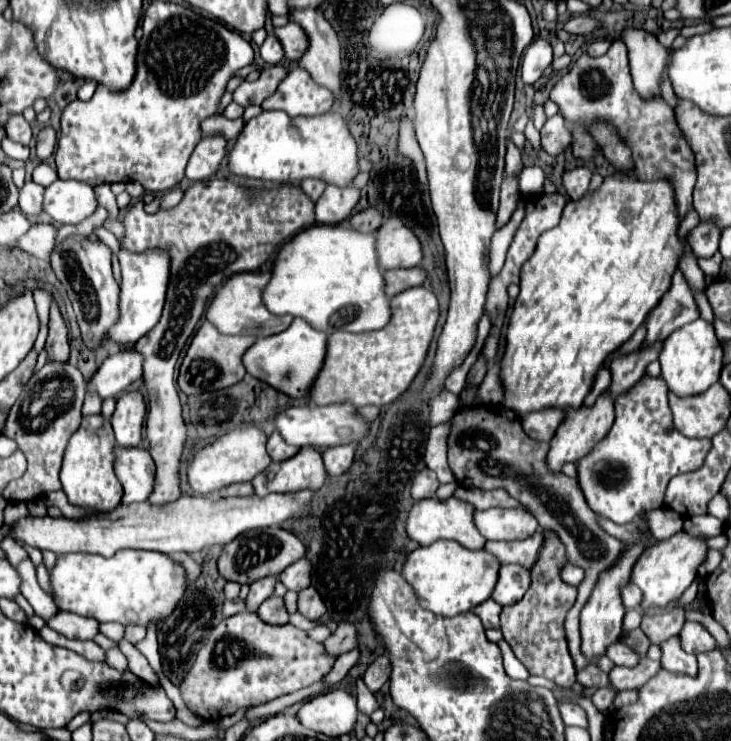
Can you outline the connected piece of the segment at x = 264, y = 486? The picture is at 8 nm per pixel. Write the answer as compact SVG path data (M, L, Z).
M303 447L287 461L271 463L251 483L259 497L269 493L291 493L301 489L321 489L327 481L327 471L321 453L313 447Z

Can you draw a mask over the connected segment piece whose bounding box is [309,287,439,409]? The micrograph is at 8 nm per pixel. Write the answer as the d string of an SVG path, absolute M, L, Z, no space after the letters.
M411 287L391 299L393 317L387 327L369 333L333 333L321 375L311 387L309 401L315 405L351 403L353 407L393 403L417 377L425 363L439 321L439 301L427 287Z

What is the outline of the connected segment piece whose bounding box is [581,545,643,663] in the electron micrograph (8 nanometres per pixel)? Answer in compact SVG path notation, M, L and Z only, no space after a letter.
M629 545L629 551L625 551L625 555L617 561L617 567L611 567L609 571L605 571L605 575L601 575L597 587L593 589L589 601L585 603L585 607L581 611L581 651L589 663L595 663L597 659L605 657L607 647L619 641L621 623L623 623L623 615L625 615L625 607L621 603L619 589L629 583L631 567L637 561L637 557L641 555L641 551L643 551L643 547Z

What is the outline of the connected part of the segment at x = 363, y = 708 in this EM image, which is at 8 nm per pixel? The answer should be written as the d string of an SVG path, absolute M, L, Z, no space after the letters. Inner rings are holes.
M363 679L357 681L357 703L359 703L359 711L365 713L367 717L379 707L377 699L373 697L373 693L369 693L369 689L363 685Z

